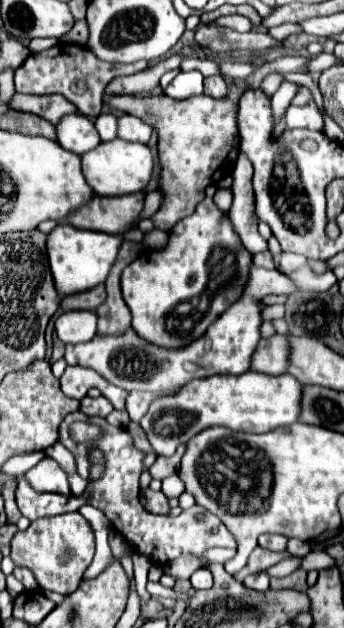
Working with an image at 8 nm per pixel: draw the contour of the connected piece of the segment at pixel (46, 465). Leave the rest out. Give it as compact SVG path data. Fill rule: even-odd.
M43 458L35 468L25 474L25 478L33 488L41 492L57 492L63 496L71 496L69 476L53 458Z

